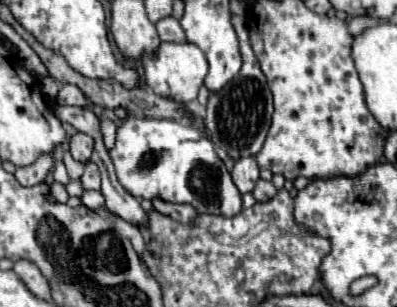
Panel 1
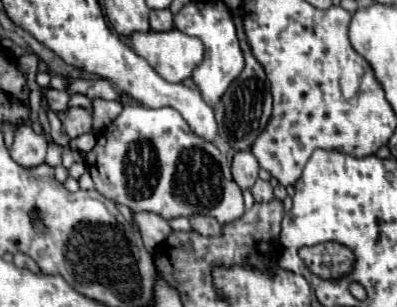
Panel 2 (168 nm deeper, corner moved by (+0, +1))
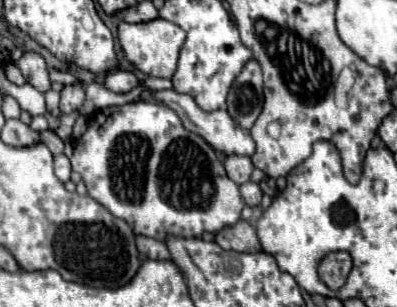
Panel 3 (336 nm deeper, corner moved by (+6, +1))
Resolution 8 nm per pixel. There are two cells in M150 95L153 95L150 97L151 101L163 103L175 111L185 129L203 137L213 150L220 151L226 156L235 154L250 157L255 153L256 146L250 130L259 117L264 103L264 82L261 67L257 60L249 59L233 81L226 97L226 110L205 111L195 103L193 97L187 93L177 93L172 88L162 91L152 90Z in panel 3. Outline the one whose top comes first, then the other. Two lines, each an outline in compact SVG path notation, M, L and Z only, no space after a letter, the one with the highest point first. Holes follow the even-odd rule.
M249 59L231 85L226 111L241 129L251 130L264 103L264 82L259 62Z
M172 88L162 91L152 90L150 91L150 95L153 95L153 97L150 97L151 101L163 103L163 105L167 105L169 109L175 111L185 129L203 137L205 142L207 142L213 150L220 151L226 156L235 154L237 156L250 157L255 153L256 146L251 137L250 130L241 129L226 110L205 111L195 103L193 97L187 95L187 93L177 93L177 91L174 91Z

